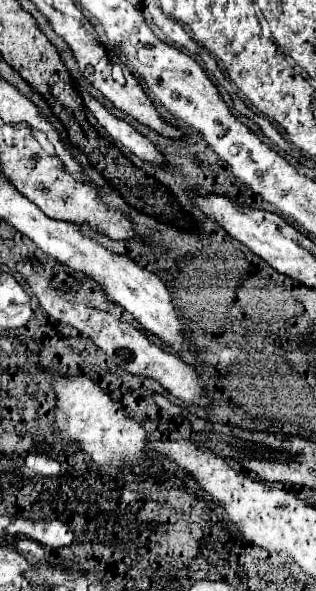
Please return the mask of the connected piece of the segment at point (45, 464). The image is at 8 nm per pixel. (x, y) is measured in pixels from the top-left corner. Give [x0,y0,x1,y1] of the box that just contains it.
[26,455,60,477]

